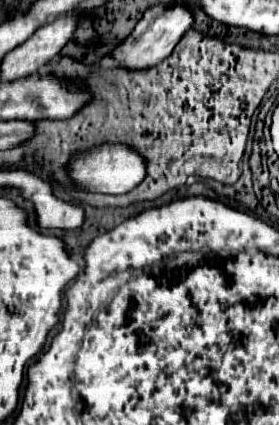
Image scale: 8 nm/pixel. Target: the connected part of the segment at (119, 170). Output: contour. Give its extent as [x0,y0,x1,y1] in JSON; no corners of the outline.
[70,144,146,194]

